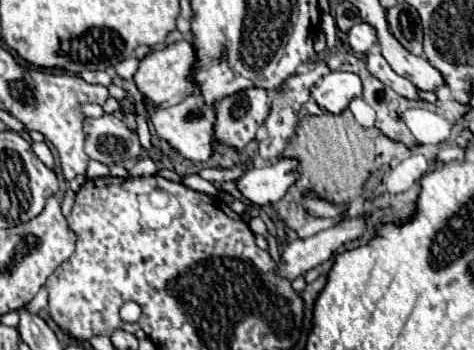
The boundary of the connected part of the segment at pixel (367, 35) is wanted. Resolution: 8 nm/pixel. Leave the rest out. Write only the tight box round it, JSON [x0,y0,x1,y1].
[347,23,377,55]

